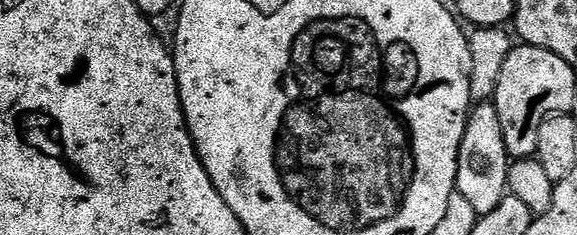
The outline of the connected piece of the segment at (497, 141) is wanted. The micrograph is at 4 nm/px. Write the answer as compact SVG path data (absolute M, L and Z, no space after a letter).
M492 101L474 105L459 148L456 193L466 197L477 215L499 208L499 204L505 199L509 188L510 161L496 105Z

